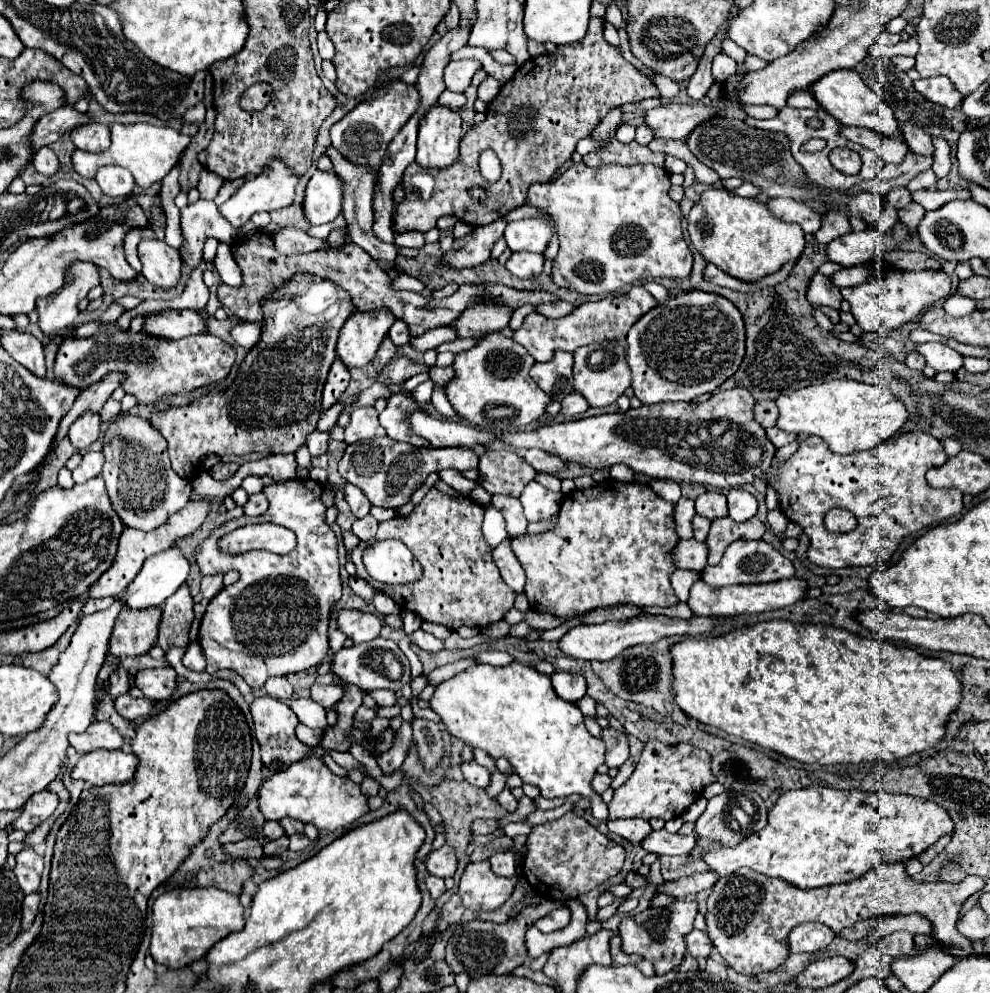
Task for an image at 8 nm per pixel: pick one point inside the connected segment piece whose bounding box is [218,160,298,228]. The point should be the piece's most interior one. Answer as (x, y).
(274, 188)

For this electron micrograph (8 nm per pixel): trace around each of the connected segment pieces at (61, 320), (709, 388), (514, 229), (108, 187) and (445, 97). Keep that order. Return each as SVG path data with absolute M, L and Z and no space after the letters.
M74 262L66 272L66 282L60 292L54 292L46 298L38 298L38 326L44 336L56 336L68 326L74 324L78 316L78 302L86 298L90 288L100 284L100 276L94 264L90 262Z
M698 292L686 298L670 298L666 304L646 312L628 332L626 362L632 370L632 390L642 404L694 400L706 392L714 392L740 366L746 348L746 330L740 310L720 294Z
M520 220L520 222L510 222L504 240L512 252L528 250L528 252L544 252L548 242L552 238L552 230L546 222L542 220Z
M104 166L96 172L96 182L110 198L128 198L134 190L134 178L126 168Z
M444 90L444 92L440 94L440 98L438 98L438 104L456 110L456 108L462 108L462 106L466 104L466 96L464 96L464 94L454 94L454 92L450 92L450 90Z

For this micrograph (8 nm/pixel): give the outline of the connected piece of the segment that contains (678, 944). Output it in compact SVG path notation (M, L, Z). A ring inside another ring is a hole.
M674 900L666 908L650 906L636 916L628 916L620 924L622 950L626 954L640 954L642 958L646 958L654 964L656 974L666 974L682 962L682 958L686 954L684 936L692 930L696 914L698 914L698 904L694 900Z

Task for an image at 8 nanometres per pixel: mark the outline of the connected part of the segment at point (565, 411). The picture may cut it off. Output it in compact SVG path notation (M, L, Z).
M572 392L572 394L568 394L562 402L560 402L560 414L562 416L576 416L576 414L582 414L582 412L586 412L588 410L588 404L586 404L586 400L578 394L578 392Z

